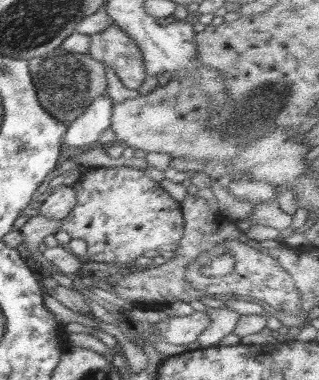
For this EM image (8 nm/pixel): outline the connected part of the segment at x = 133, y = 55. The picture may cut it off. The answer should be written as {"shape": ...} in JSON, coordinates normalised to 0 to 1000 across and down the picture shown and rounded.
{"shape":[[[351,61],[329,82],[282,95],[282,147],[326,171],[351,176],[382,221],[433,237],[455,203],[445,134],[376,71]]]}

